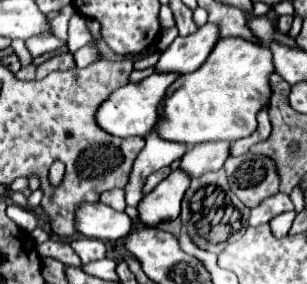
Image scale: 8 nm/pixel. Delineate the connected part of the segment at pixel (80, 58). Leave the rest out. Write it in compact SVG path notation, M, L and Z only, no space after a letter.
M81 47L77 53L73 53L77 67L87 67L99 59L99 53L95 47Z

